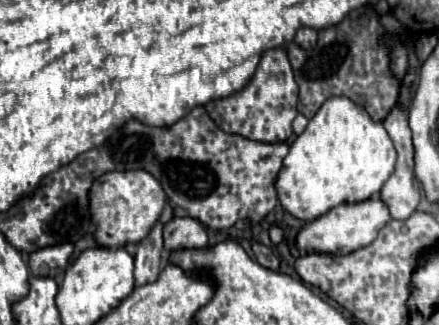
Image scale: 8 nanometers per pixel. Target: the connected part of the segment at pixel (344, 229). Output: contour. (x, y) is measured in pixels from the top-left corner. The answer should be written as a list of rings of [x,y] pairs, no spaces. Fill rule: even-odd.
[[[368,198],[362,202],[352,202],[352,204],[346,202],[346,204],[340,204],[332,210],[328,210],[326,214],[316,218],[314,222],[306,224],[296,238],[296,246],[300,250],[308,250],[308,252],[312,252],[312,250],[332,252],[332,254],[354,252],[358,248],[368,246],[390,218],[392,218],[390,210],[380,198]]]

